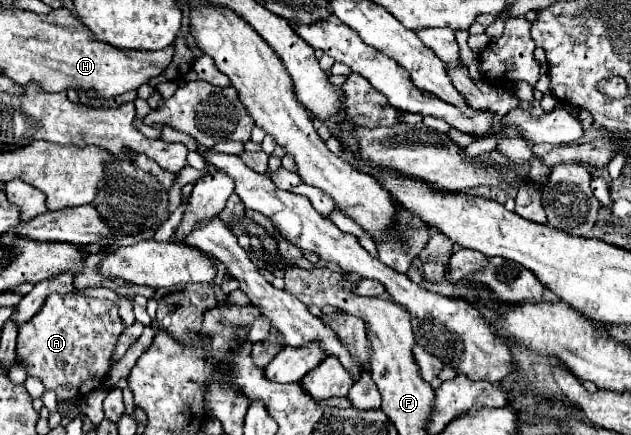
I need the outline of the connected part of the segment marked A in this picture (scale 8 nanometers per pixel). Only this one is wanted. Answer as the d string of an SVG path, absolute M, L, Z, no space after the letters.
M51 294L47 296L43 308L23 326L19 326L17 356L27 364L27 374L37 376L45 384L45 388L55 390L59 400L81 398L101 386L101 382L105 380L111 368L111 352L121 332L123 320L119 316L119 308L111 300L89 298L83 294Z

